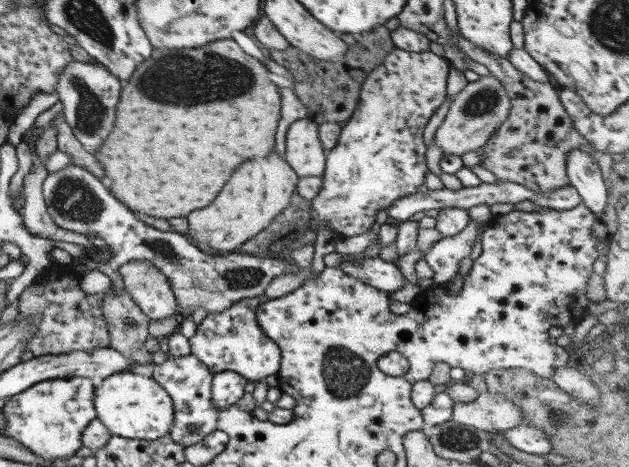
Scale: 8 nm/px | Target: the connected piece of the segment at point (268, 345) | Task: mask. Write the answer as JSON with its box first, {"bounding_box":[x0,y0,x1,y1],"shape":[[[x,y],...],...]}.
{"bounding_box":[191,296,282,383],"shape":[[[265,296],[248,297],[236,301],[222,312],[207,314],[197,326],[191,341],[191,353],[201,360],[213,374],[231,370],[257,383],[271,374],[277,374],[282,360],[280,347],[265,335],[257,321],[257,310]]]}

